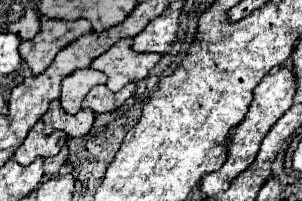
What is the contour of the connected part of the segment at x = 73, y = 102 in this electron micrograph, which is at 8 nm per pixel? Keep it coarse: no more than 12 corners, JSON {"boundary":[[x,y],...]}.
{"boundary":[[80,69],[64,77],[64,111],[76,115],[88,91],[104,81],[104,73]]}

